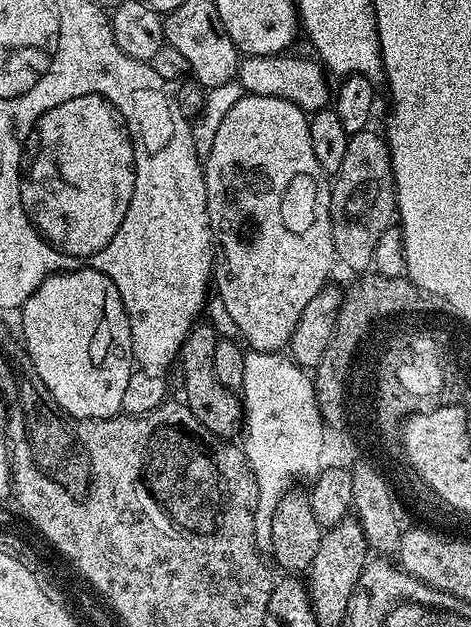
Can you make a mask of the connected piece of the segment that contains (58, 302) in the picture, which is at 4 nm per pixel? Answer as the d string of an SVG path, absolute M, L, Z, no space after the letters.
M65 270L51 274L45 282L25 300L19 311L20 330L24 333L22 345L33 371L54 396L65 414L75 418L114 418L122 411L122 396L130 376L134 373L130 320L114 288L114 280L98 270Z

